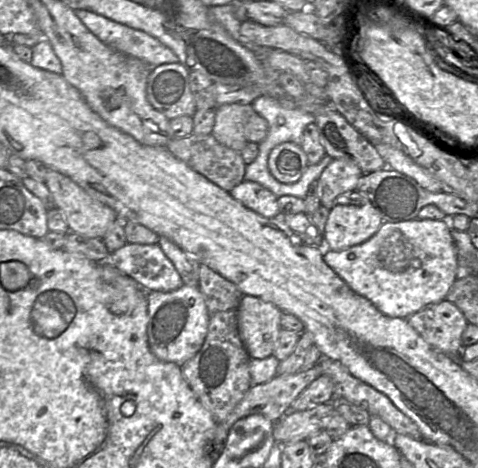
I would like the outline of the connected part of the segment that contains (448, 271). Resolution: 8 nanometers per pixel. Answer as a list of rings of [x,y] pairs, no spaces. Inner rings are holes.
[[[445,216],[445,218],[442,220],[419,220],[415,218],[413,220],[406,220],[400,222],[384,222],[381,225],[380,229],[371,238],[361,244],[340,251],[323,249],[323,260],[341,279],[346,282],[346,284],[354,292],[369,299],[383,314],[390,317],[400,317],[407,319],[408,317],[420,311],[427,305],[444,300],[451,286],[457,279],[457,255],[454,240],[450,232],[450,217],[452,216]]]

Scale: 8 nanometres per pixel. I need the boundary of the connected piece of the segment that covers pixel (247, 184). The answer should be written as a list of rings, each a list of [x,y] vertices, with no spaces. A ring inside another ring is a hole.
[[[244,180],[229,193],[232,198],[246,208],[265,218],[274,218],[280,215],[279,197],[257,182]]]

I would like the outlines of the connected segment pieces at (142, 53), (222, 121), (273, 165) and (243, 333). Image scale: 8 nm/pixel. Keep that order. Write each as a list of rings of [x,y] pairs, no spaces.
[[[75,10],[76,16],[102,43],[122,54],[136,57],[151,68],[179,63],[177,55],[158,39],[88,10]]]
[[[225,104],[217,107],[212,136],[220,144],[241,152],[248,142],[245,126],[254,113],[251,104]]]
[[[293,142],[277,145],[268,157],[268,170],[271,175],[285,184],[299,181],[308,165],[303,148]]]
[[[243,295],[238,307],[238,332],[250,358],[273,355],[282,329],[283,311],[259,297]]]

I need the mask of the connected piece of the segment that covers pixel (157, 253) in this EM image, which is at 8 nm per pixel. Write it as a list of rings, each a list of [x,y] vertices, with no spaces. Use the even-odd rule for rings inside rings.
[[[130,244],[110,253],[108,263],[134,279],[146,291],[169,292],[183,286],[173,263],[158,244]]]

